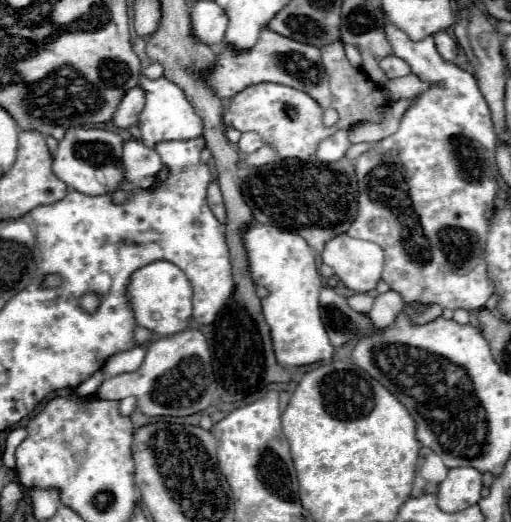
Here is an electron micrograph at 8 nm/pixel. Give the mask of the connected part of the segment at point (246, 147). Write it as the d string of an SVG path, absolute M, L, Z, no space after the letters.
M243 133L237 147L239 147L241 153L253 153L259 147L263 147L263 141L261 141L261 137L257 133Z

